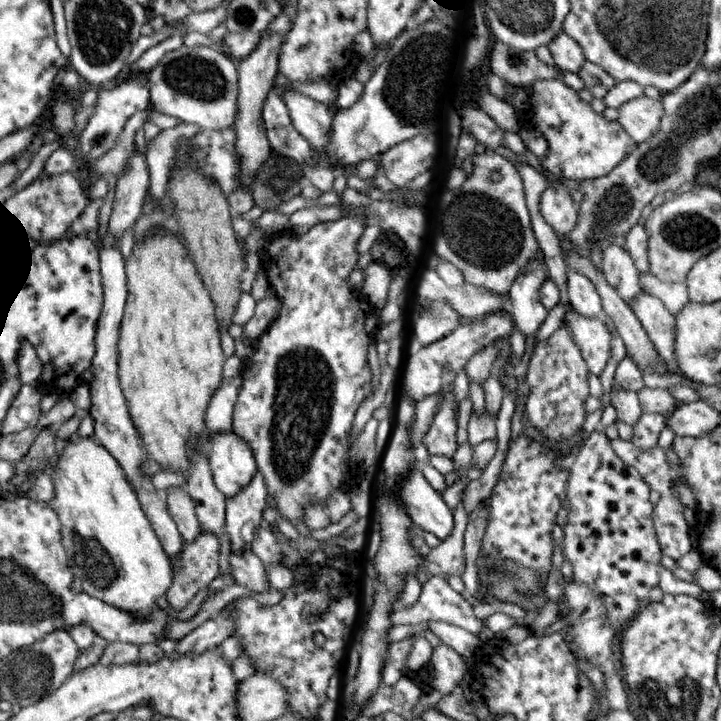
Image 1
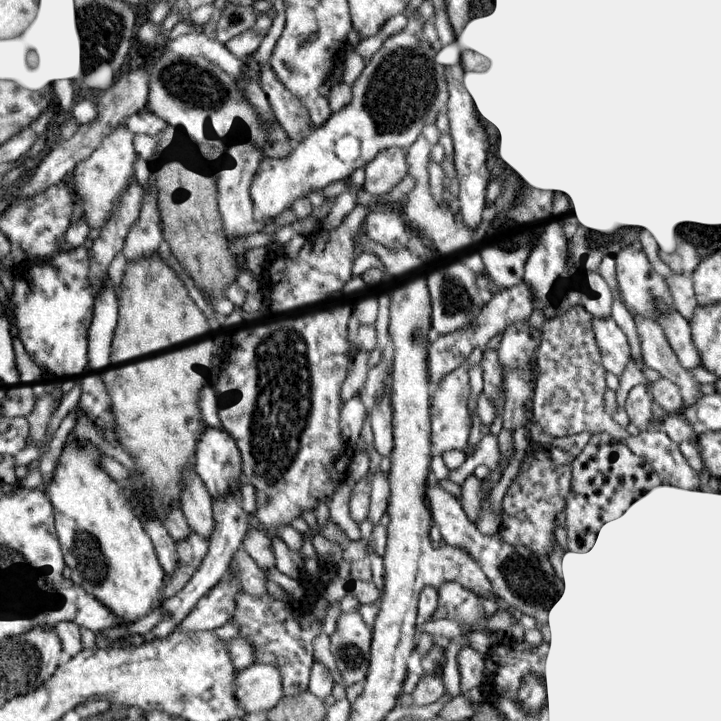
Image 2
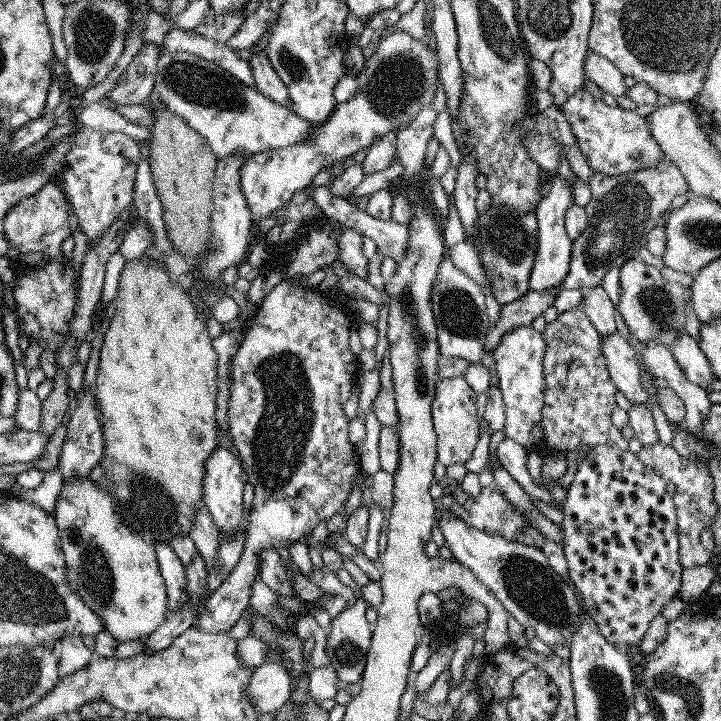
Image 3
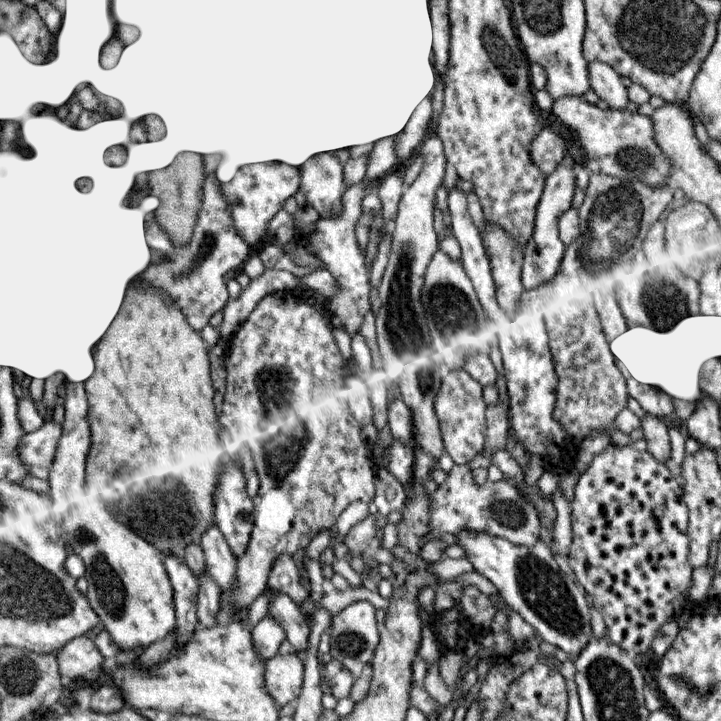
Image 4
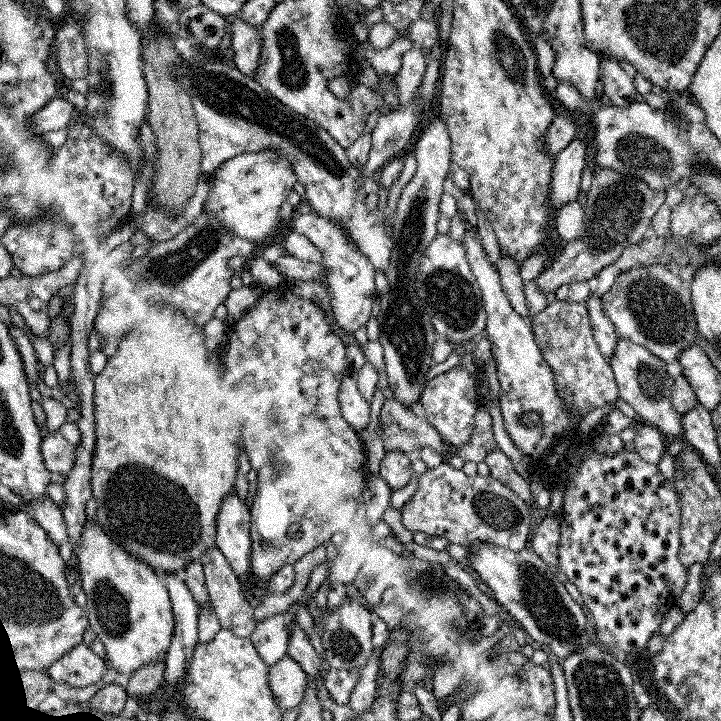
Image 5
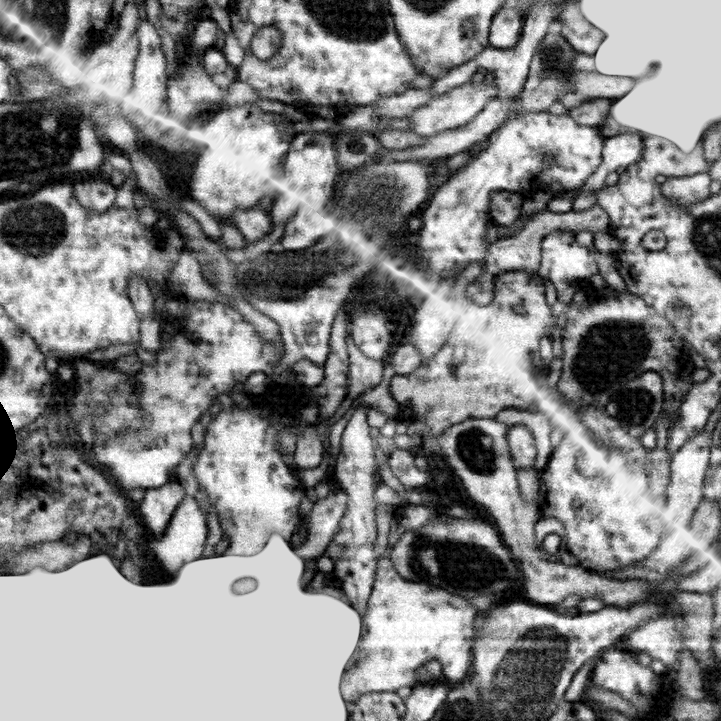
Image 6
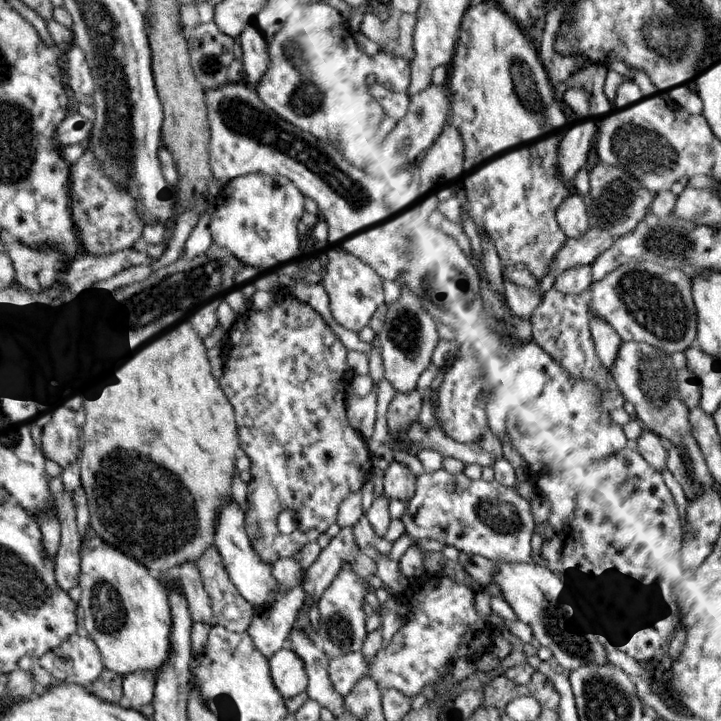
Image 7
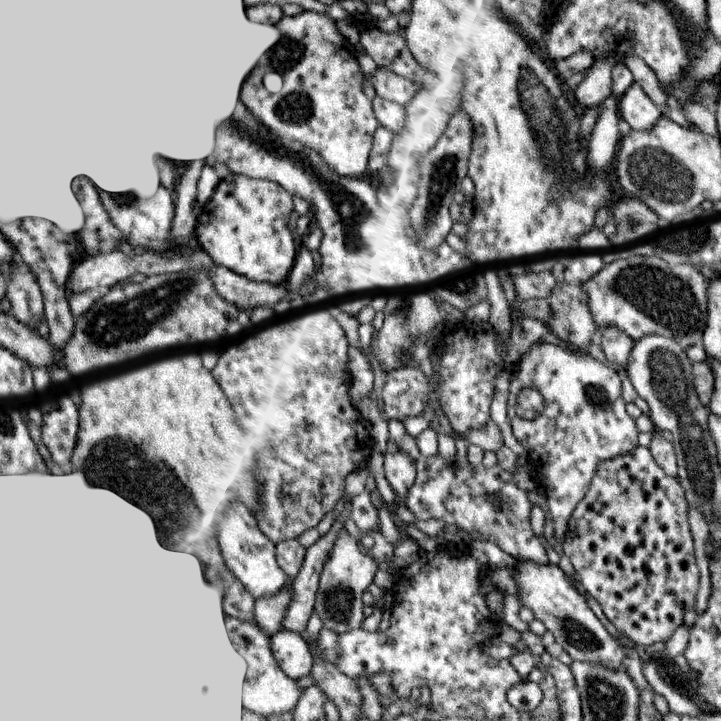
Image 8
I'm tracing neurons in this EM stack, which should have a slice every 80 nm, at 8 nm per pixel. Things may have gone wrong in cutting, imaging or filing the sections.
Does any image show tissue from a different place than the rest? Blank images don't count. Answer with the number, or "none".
6

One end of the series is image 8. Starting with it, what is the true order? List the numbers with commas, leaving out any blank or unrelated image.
8, 7, 5, 4, 3, 2, 1

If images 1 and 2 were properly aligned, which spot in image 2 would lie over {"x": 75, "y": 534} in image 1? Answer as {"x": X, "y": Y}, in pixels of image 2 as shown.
{"x": 62, "y": 522}

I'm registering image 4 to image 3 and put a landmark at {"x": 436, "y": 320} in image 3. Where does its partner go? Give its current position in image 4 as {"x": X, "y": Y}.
{"x": 429, "y": 323}

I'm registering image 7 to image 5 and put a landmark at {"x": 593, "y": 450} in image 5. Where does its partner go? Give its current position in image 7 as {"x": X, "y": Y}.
{"x": 590, "y": 446}

